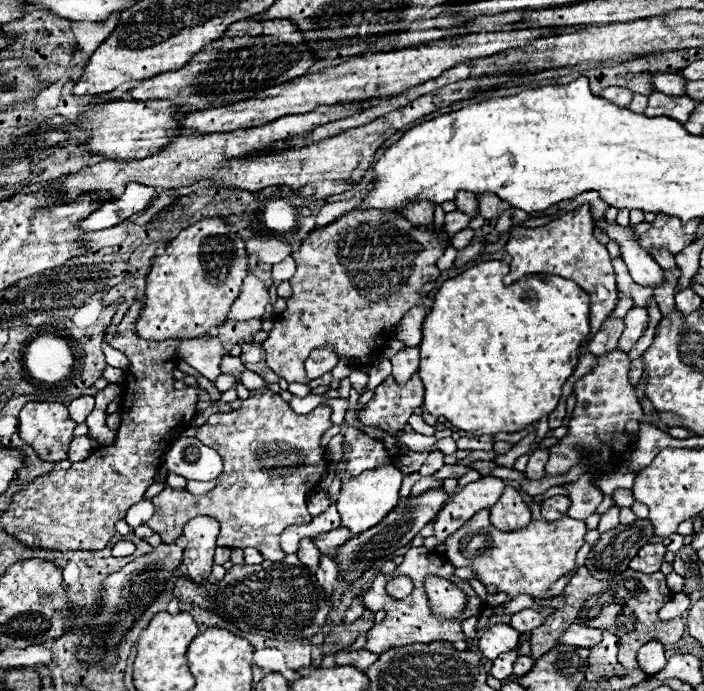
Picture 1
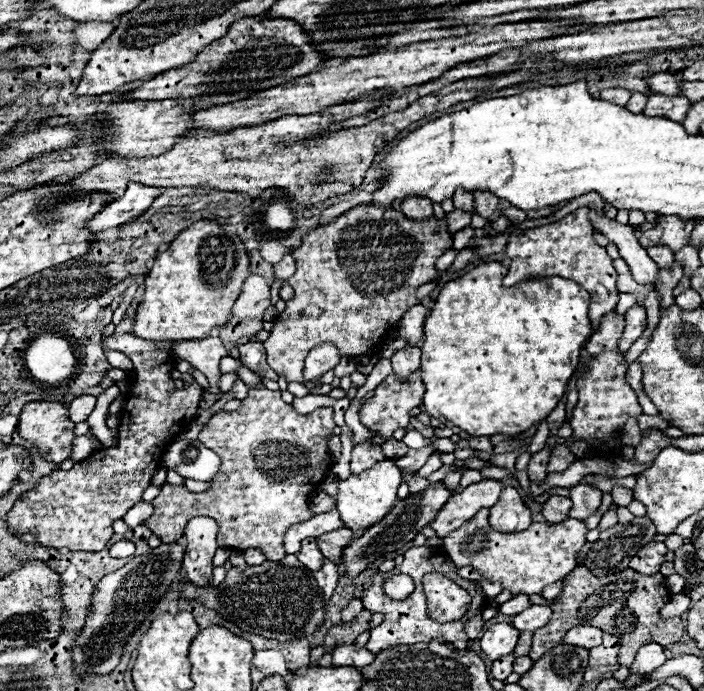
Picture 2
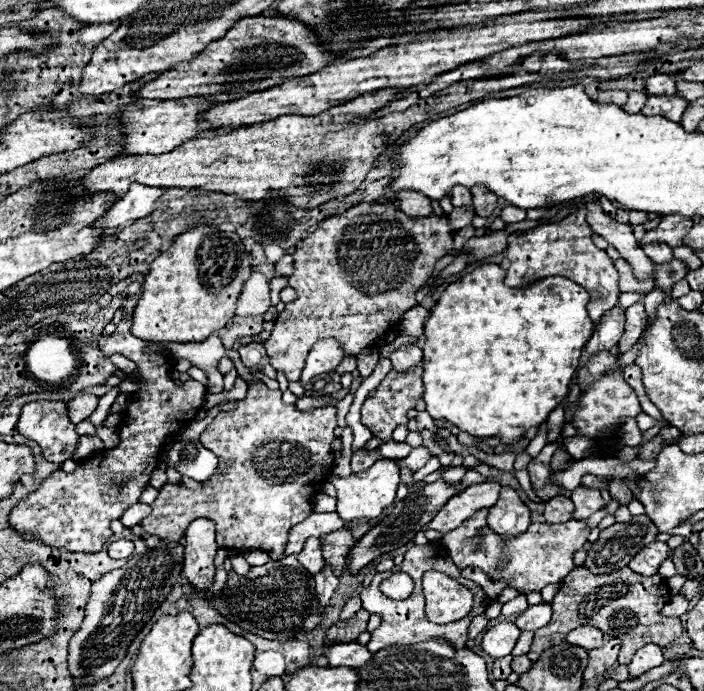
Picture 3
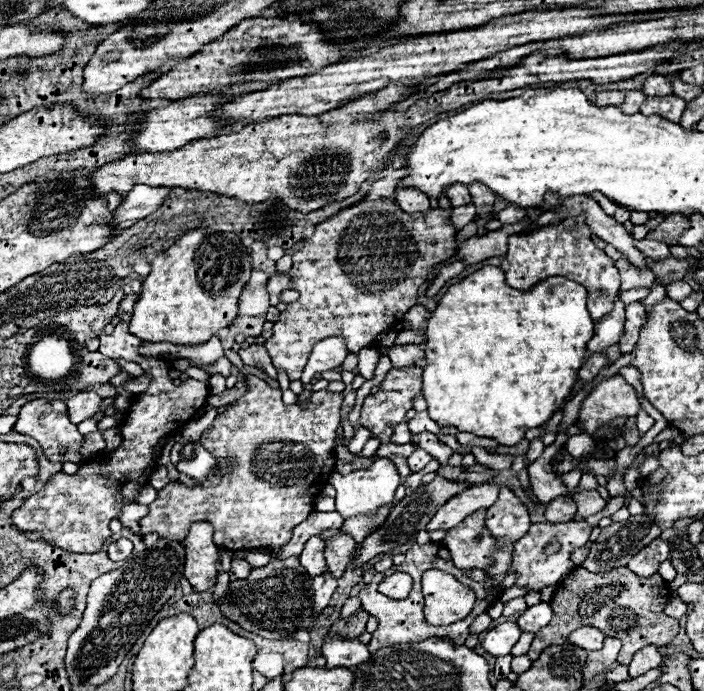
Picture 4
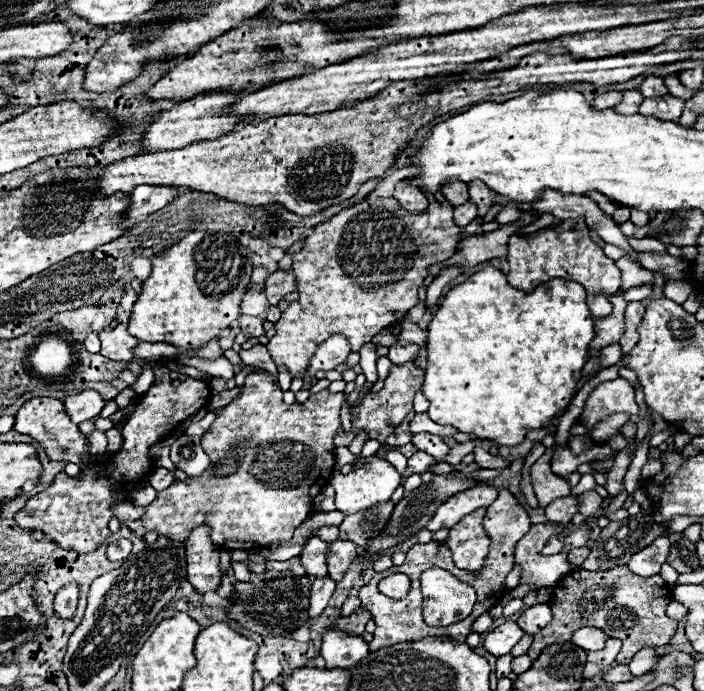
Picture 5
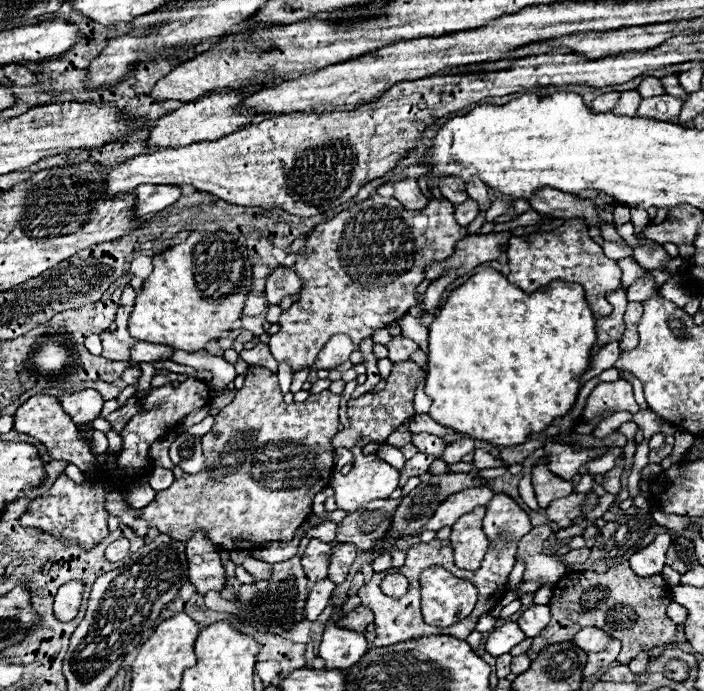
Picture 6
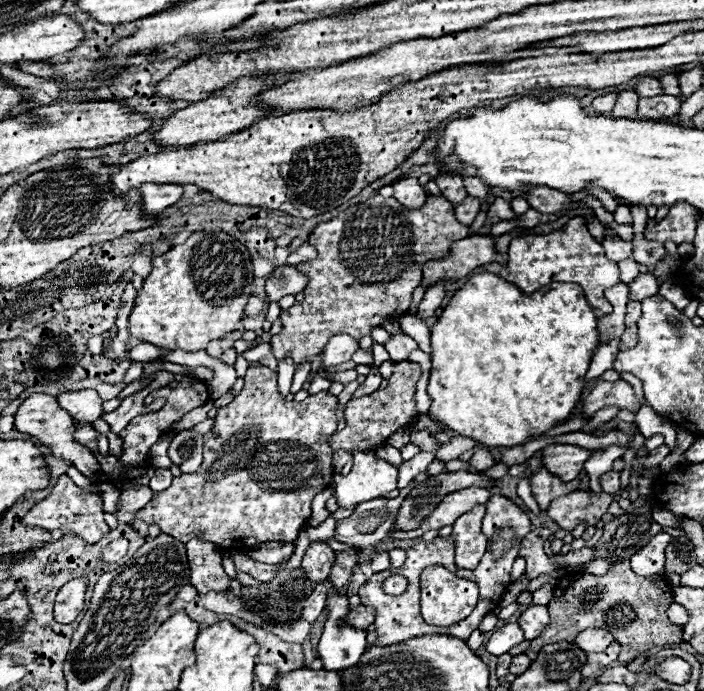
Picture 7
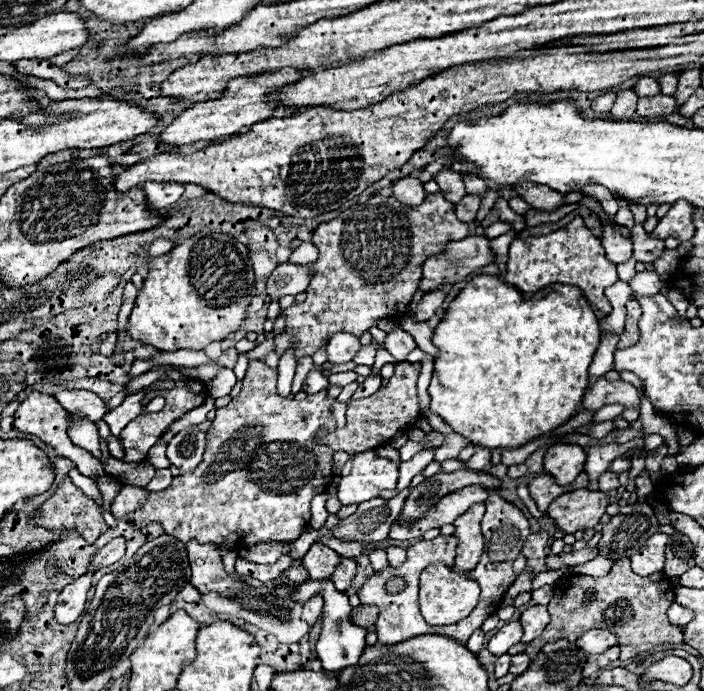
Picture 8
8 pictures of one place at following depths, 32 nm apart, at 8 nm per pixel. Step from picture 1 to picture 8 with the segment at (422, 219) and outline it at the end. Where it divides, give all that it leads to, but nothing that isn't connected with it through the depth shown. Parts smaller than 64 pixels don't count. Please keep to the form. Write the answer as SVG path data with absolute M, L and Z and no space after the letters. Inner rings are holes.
M412 176L396 180L392 184L392 192L394 192L394 198L396 200L400 200L402 204L406 204L410 208L420 206L424 202L424 198L426 198L426 192L424 192L420 180L418 178L412 178Z

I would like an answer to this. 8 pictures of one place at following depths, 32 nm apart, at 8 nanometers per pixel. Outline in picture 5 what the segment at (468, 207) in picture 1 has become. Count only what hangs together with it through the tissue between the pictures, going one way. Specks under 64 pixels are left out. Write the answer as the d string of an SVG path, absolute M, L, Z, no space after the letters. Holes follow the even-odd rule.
M448 184L448 188L444 188L442 194L448 198L448 202L452 206L462 206L462 204L466 204L470 200L466 184Z

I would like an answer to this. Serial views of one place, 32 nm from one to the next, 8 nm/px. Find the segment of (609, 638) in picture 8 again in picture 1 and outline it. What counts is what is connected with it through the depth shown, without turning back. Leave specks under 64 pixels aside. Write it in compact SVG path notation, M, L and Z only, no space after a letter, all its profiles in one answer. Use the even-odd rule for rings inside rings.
M572 624L570 628L566 628L566 630L560 634L558 644L592 648L592 644L598 644L598 642L600 642L600 636L602 636L602 630L598 630L598 628L590 628L590 626Z

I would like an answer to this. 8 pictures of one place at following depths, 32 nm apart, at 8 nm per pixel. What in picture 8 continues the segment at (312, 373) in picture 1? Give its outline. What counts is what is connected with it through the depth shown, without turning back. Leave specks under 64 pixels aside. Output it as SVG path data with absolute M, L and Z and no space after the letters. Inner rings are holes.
M338 332L326 344L326 362L330 362L330 364L350 362L358 350L360 350L360 342L356 336Z

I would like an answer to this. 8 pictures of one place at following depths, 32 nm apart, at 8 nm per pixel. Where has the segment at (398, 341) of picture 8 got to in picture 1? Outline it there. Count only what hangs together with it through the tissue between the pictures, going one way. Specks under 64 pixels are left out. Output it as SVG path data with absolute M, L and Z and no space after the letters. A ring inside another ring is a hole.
M404 348L396 356L390 358L392 362L392 376L396 384L404 386L412 374L418 372L418 348Z

